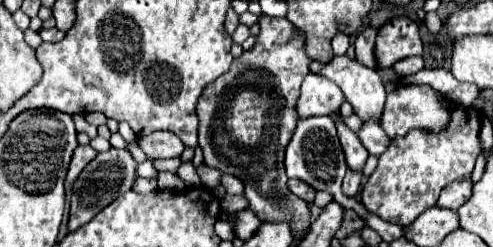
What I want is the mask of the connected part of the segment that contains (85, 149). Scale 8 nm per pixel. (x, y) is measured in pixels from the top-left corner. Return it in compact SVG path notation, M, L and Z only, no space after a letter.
M78 145L76 151L74 151L74 157L70 161L70 169L68 169L68 177L66 177L66 185L70 187L76 177L80 175L80 171L96 157L96 151L90 147L90 145Z

